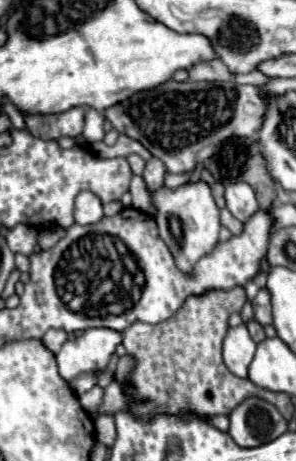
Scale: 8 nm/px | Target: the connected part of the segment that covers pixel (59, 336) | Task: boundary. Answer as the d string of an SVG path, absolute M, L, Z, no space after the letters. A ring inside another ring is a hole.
M49 329L49 331L45 333L45 337L43 337L45 347L47 347L49 351L53 351L53 353L57 353L59 347L61 347L65 341L67 341L67 333L65 333L65 331L57 331L57 329Z

